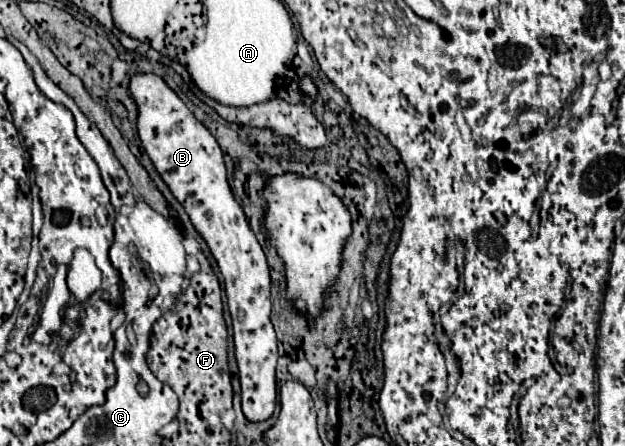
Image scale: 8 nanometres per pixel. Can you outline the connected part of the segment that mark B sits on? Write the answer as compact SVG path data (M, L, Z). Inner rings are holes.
M135 75L131 79L131 93L139 107L139 137L153 161L155 169L185 207L197 233L209 245L223 275L227 305L233 317L235 357L241 381L241 407L251 423L267 421L275 411L277 401L277 337L271 323L271 277L265 253L249 227L249 221L235 201L227 181L223 151L217 139L199 123L187 105L175 95L173 89L157 75ZM237 311L245 311L245 319L237 319Z

